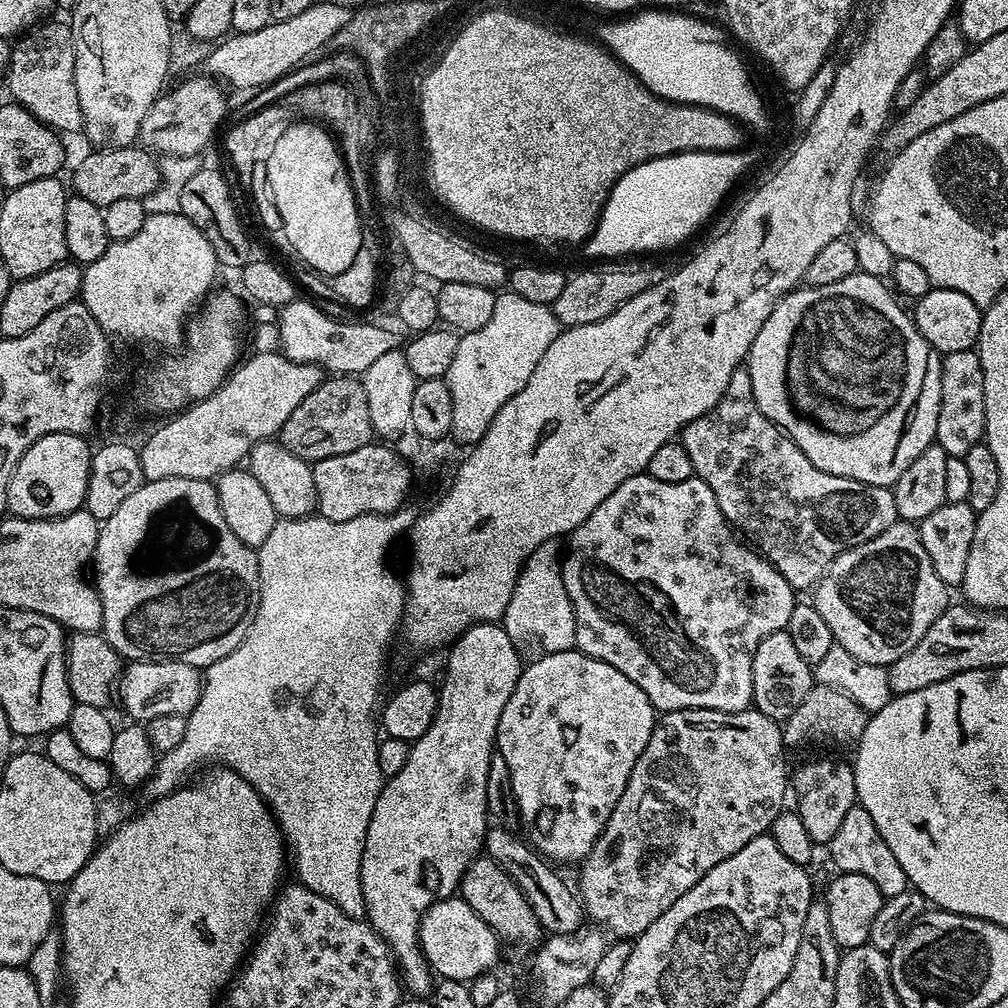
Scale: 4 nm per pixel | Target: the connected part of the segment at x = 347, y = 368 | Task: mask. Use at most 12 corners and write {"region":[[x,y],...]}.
{"region":[[297,298],[278,312],[279,351],[328,374],[363,374],[396,336]]}

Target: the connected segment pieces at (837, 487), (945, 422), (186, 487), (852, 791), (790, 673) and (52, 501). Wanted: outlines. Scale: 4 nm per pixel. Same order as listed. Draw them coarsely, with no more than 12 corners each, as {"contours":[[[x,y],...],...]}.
{"contours":[[[747,367],[678,439],[793,590],[898,519],[758,410]],[[979,351],[941,359],[935,443],[962,458],[985,439]],[[140,485],[100,526],[102,635],[206,669],[250,630],[256,552],[216,485]],[[853,765],[795,769],[794,810],[813,845],[831,845],[858,804]],[[785,630],[754,650],[752,703],[783,722],[814,685]],[[46,434],[22,454],[8,512],[49,520],[84,508],[93,449]]]}

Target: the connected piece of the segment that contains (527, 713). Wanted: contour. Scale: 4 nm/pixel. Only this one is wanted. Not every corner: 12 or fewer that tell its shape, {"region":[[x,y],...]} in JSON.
{"region":[[579,650],[521,671],[498,718],[516,815],[585,860],[658,713]]}

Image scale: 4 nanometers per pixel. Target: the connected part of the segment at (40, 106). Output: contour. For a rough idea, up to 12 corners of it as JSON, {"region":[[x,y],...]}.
{"region":[[67,23],[12,44],[8,92],[57,133],[84,119]]}

